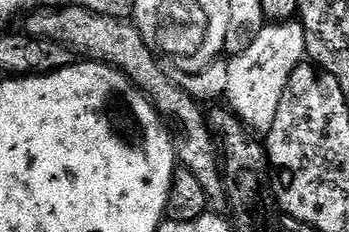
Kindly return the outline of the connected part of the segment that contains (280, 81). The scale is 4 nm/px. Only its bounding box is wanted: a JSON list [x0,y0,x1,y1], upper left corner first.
[224,19,306,135]

